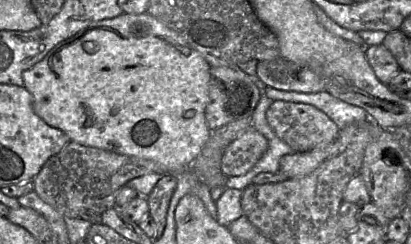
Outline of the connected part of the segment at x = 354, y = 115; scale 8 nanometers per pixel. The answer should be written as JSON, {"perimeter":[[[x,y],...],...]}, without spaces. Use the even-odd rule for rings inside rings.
{"perimeter":[[[266,86],[264,91],[266,96],[272,100],[284,100],[313,105],[324,112],[338,126],[339,130],[350,124],[365,121],[368,118],[364,109],[343,102],[325,91],[303,93],[281,90],[271,86]]]}

